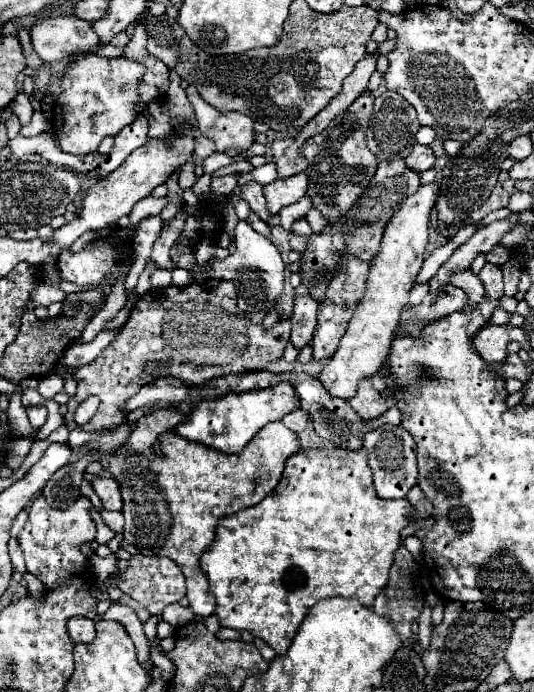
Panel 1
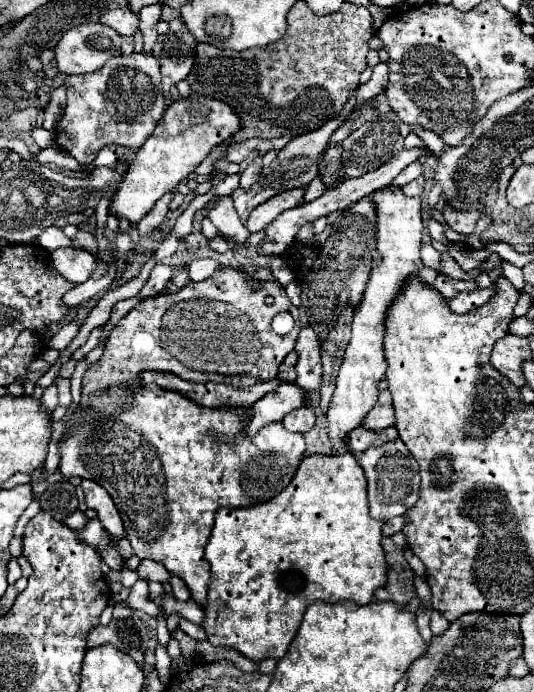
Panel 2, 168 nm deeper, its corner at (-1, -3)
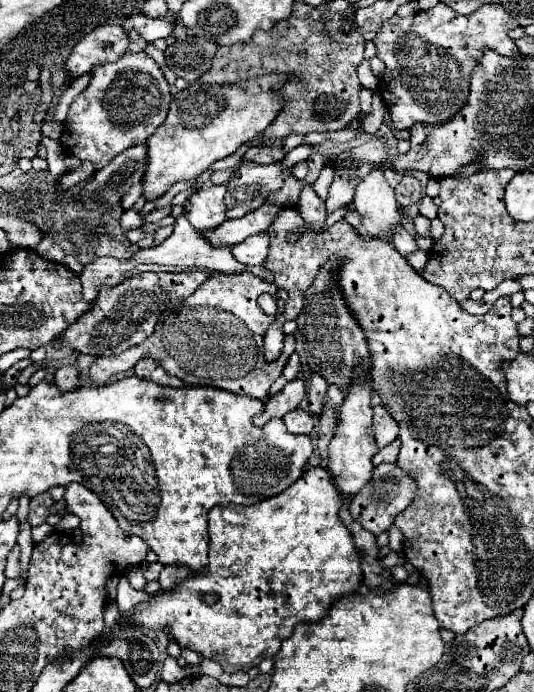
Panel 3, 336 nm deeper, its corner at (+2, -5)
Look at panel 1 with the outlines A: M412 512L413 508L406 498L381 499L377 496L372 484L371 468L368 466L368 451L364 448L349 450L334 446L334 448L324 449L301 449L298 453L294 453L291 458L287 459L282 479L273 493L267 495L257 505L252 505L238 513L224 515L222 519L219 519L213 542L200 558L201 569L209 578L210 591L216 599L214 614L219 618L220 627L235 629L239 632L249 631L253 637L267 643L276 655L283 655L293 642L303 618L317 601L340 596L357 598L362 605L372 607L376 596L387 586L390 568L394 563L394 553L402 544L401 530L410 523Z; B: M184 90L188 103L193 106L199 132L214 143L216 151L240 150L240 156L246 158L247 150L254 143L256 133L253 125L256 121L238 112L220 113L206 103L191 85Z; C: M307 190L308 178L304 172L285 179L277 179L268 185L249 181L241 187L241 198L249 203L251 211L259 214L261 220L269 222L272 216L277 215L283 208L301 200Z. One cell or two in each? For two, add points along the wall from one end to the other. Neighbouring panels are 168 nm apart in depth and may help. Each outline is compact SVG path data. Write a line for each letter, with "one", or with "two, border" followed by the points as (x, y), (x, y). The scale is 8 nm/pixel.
A: one
B: one
C: two, border (264, 185), (261, 192), (265, 199), (266, 210), (272, 215)

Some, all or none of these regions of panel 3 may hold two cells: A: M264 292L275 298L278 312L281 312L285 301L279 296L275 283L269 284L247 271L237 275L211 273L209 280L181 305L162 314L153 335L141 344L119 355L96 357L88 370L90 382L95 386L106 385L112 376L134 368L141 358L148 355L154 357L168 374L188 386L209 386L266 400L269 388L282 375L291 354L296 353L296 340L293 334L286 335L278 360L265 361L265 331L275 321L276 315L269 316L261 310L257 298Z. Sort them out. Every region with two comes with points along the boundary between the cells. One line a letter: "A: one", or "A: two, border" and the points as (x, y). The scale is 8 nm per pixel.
A: one

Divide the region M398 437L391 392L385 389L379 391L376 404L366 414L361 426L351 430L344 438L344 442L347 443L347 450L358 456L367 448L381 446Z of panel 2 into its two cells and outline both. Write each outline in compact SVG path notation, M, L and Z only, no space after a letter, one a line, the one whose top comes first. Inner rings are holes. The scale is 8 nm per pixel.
M388 390L379 391L378 400L372 407L372 410L366 414L361 426L367 430L388 429L389 426L395 425L395 411L391 392Z
M395 425L382 430L367 430L363 426L358 426L346 435L344 442L347 443L347 450L358 456L367 448L381 446L381 444L398 437L399 434Z

